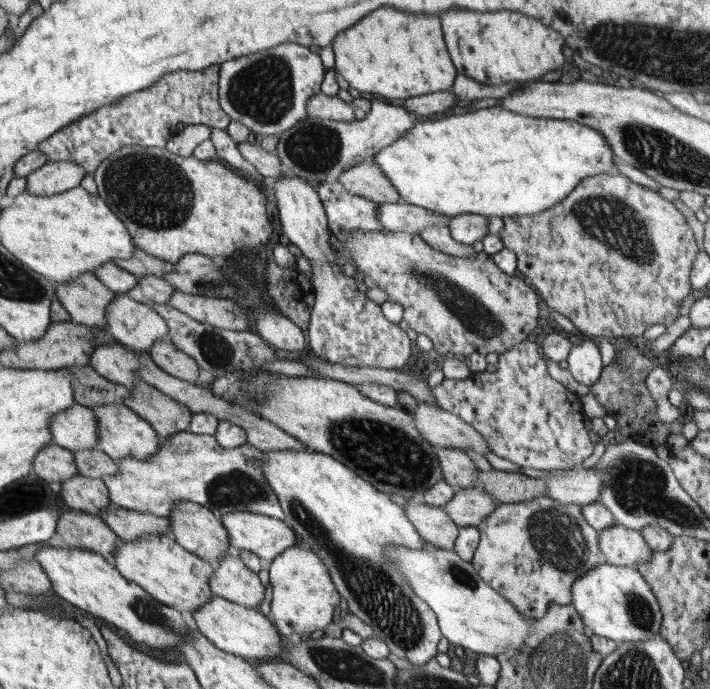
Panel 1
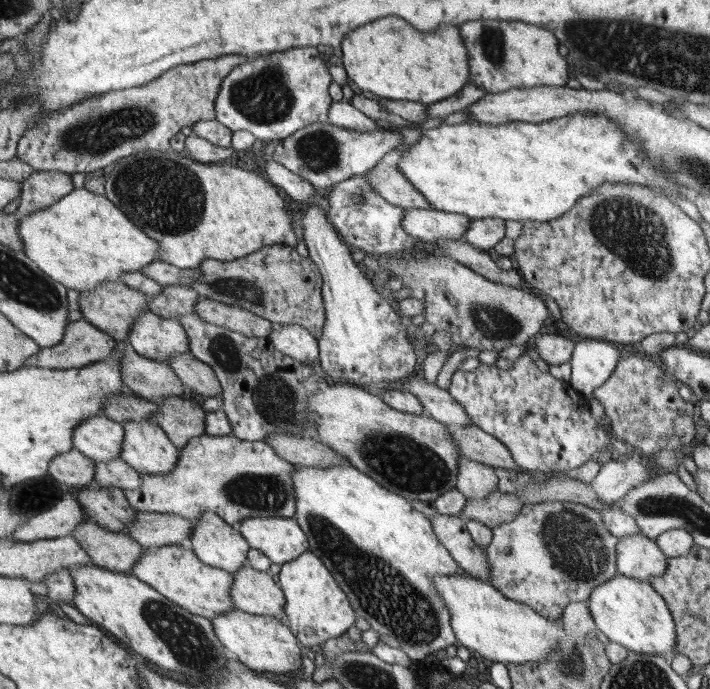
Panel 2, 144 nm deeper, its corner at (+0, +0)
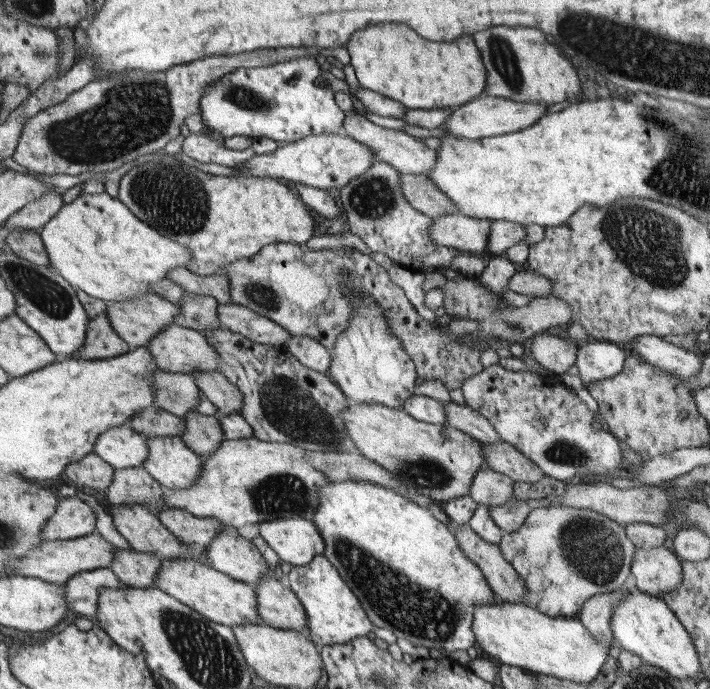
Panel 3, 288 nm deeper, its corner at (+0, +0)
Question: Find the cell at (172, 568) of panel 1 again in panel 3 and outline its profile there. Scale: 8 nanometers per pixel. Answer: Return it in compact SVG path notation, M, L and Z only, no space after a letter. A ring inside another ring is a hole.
M169 558L163 560L163 566L155 578L155 588L163 590L165 594L177 598L179 602L187 604L191 610L203 614L211 622L223 626L241 626L241 624L263 624L257 606L257 592L255 586L247 582L233 580L231 576L205 566L195 558Z

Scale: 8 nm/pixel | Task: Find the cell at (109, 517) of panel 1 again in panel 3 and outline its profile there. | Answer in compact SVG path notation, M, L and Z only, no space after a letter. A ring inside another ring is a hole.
M161 510L155 512L159 522L177 536L177 540L181 540L183 544L203 544L209 546L213 542L213 538L221 532L221 528L225 528L225 524L221 520L213 520L213 518L199 518L193 516L187 510Z

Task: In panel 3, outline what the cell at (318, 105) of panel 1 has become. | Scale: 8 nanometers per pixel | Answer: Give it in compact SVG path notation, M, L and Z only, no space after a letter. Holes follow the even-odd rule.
M345 112L345 118L343 118L343 128L341 128L341 134L365 144L367 148L375 150L375 160L377 162L387 162L391 164L399 174L429 174L429 170L435 166L435 150L427 148L421 140L413 138L413 136L407 136L405 132L399 132L399 130L387 130L387 128L379 128L371 122L367 122L361 114L357 112Z

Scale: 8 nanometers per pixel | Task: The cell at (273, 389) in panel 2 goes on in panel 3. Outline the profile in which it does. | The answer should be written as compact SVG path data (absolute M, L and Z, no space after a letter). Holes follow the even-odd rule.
M227 328L201 330L201 334L219 356L217 372L241 390L243 408L239 416L253 426L253 438L263 442L293 444L309 452L357 452L353 440L349 440L343 418L339 416L349 406L347 396L327 374L305 368L289 352L279 352L279 344L257 344Z

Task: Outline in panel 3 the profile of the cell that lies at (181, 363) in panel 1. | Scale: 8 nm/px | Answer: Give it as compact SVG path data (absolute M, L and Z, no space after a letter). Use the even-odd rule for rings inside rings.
M193 372L197 388L203 392L205 400L209 400L219 416L229 416L229 414L239 414L243 408L243 394L241 390L231 384L223 374L219 372Z

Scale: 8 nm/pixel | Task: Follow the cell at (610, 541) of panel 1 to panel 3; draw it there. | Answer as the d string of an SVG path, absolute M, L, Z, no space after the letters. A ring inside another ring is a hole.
M663 546L635 548L631 576L635 578L635 588L639 592L661 598L665 592L681 586L683 568L681 560Z

